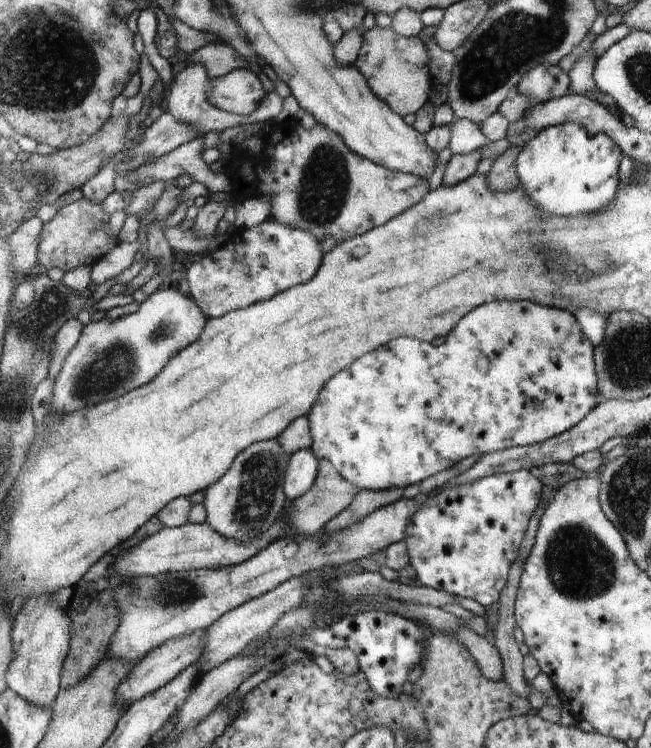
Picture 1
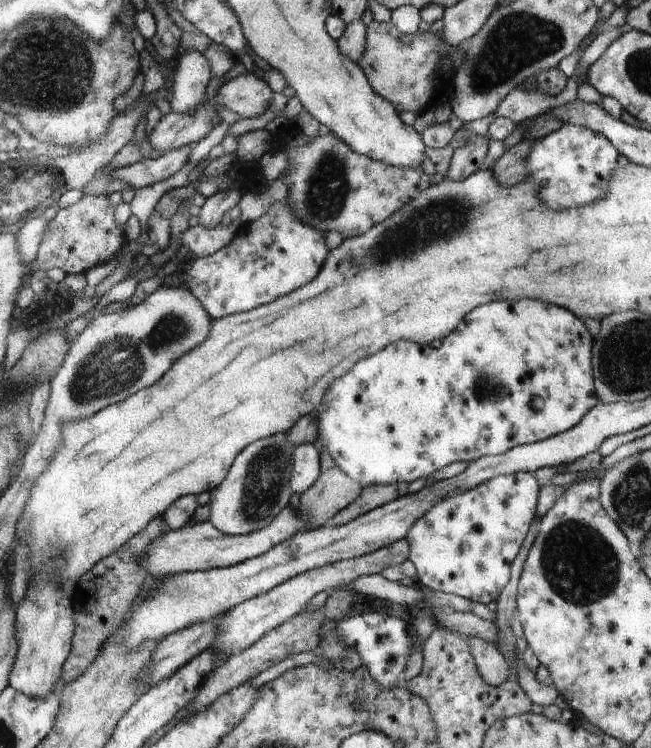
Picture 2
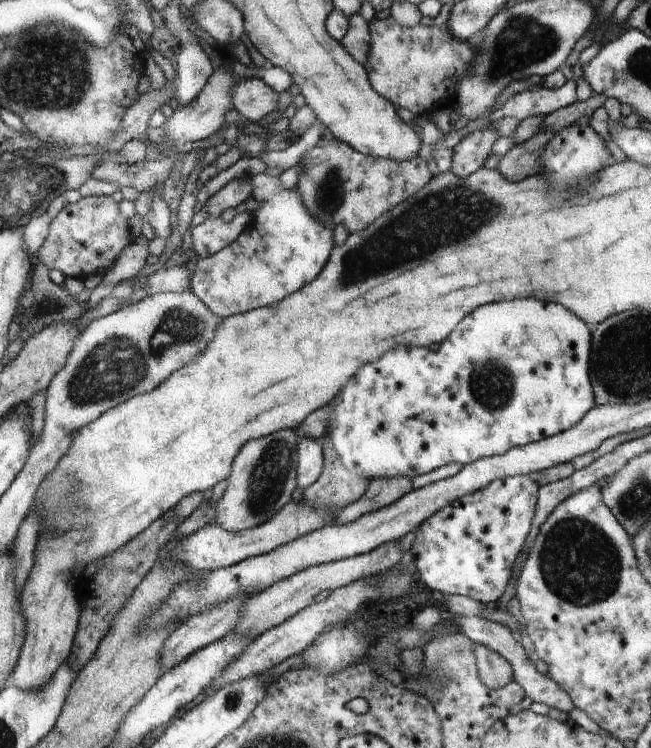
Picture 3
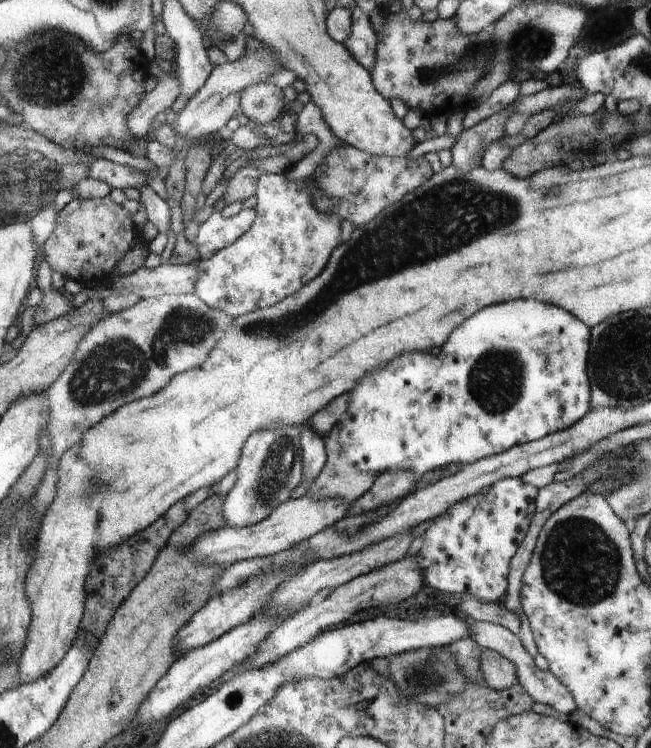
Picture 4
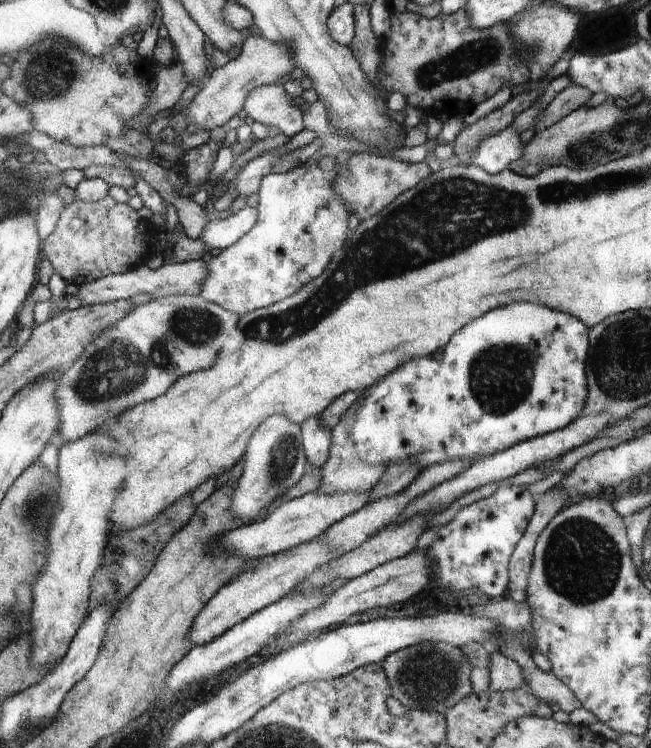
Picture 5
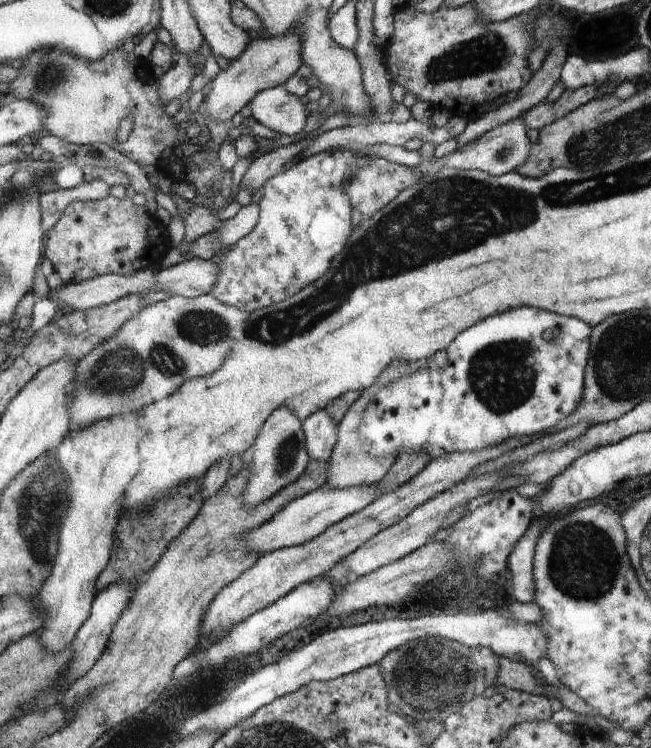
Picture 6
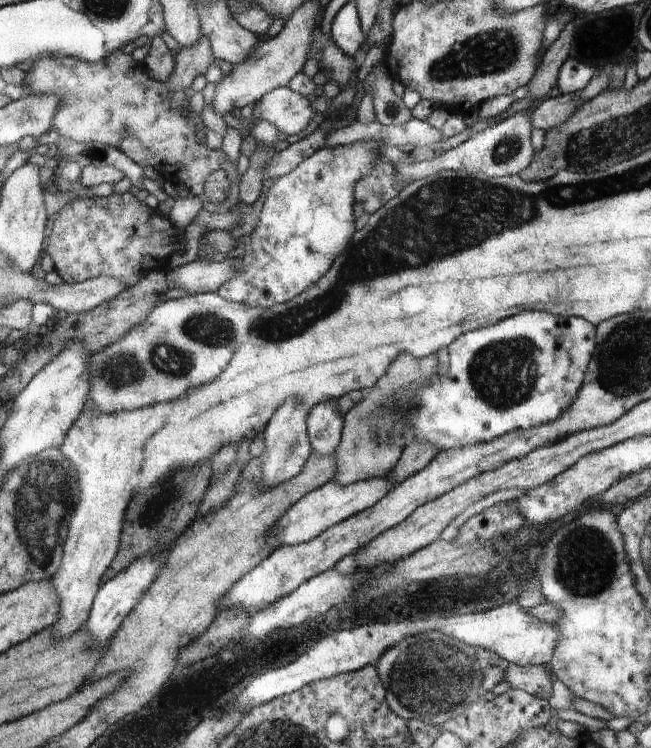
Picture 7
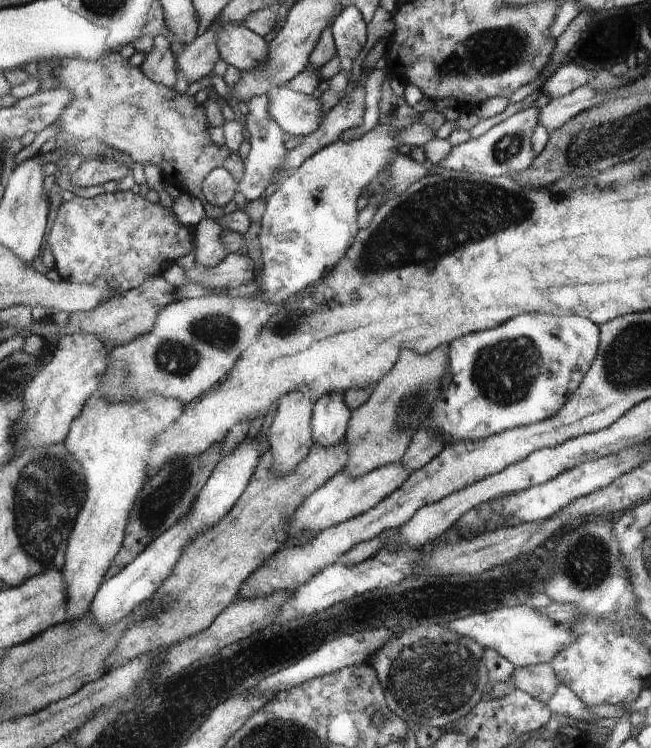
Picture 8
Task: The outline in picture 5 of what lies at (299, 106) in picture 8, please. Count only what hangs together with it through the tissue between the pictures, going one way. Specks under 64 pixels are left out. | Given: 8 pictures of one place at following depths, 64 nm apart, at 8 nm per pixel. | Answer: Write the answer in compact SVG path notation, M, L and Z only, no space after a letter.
M263 85L248 92L243 109L255 122L280 129L292 138L304 128L302 112L280 85Z

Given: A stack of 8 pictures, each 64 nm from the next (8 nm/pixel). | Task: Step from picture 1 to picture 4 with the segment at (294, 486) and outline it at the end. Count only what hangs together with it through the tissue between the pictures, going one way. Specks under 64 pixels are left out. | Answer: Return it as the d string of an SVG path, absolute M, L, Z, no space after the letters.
M305 424L302 426L302 450L303 450L303 479L315 480L322 472L326 463L325 436L312 430Z

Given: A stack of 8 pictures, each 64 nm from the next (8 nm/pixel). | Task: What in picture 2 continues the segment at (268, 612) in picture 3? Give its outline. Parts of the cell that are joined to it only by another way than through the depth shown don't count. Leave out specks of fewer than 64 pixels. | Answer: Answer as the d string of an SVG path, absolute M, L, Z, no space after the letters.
M389 548L376 550L375 553L364 557L336 562L334 565L308 571L276 586L266 594L242 602L220 617L219 638L216 638L215 645L211 647L212 650L218 650L226 656L242 652L255 644L264 634L268 634L270 630L287 622L288 618L296 617L318 593L325 591L330 594L336 589L348 588L348 584L360 576L381 574L384 569L391 566L392 554Z

